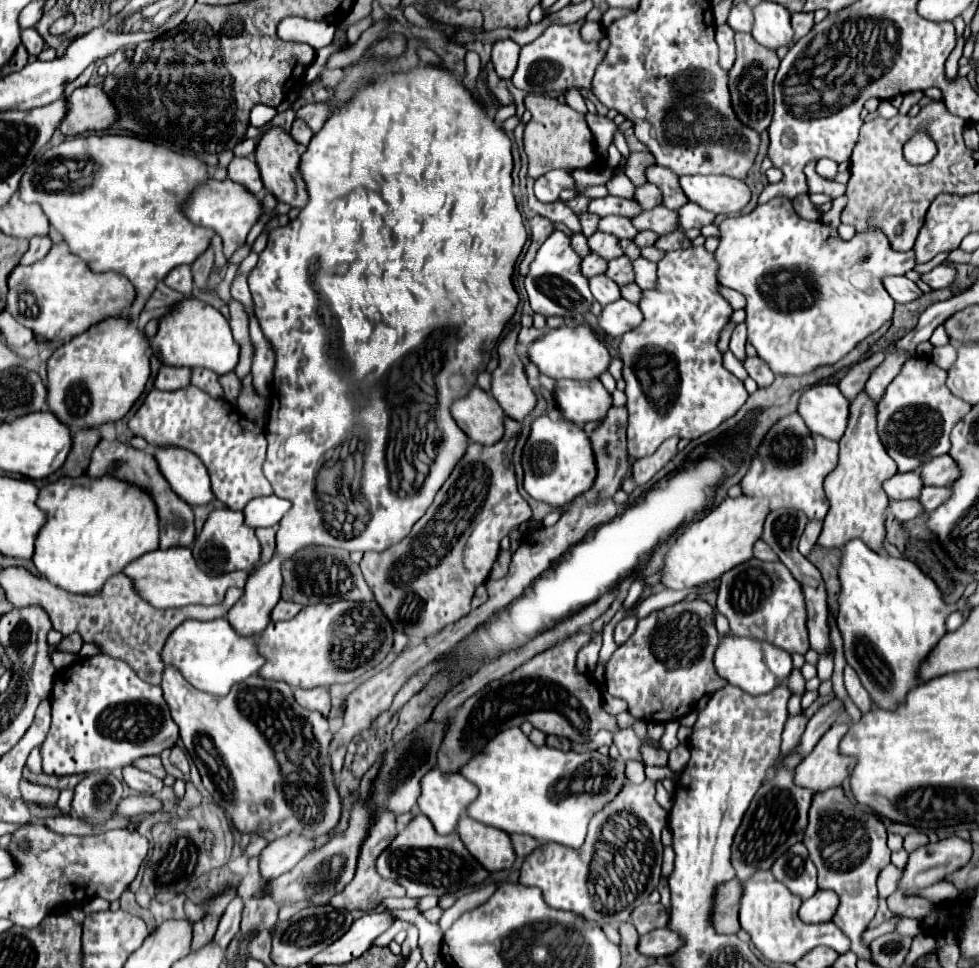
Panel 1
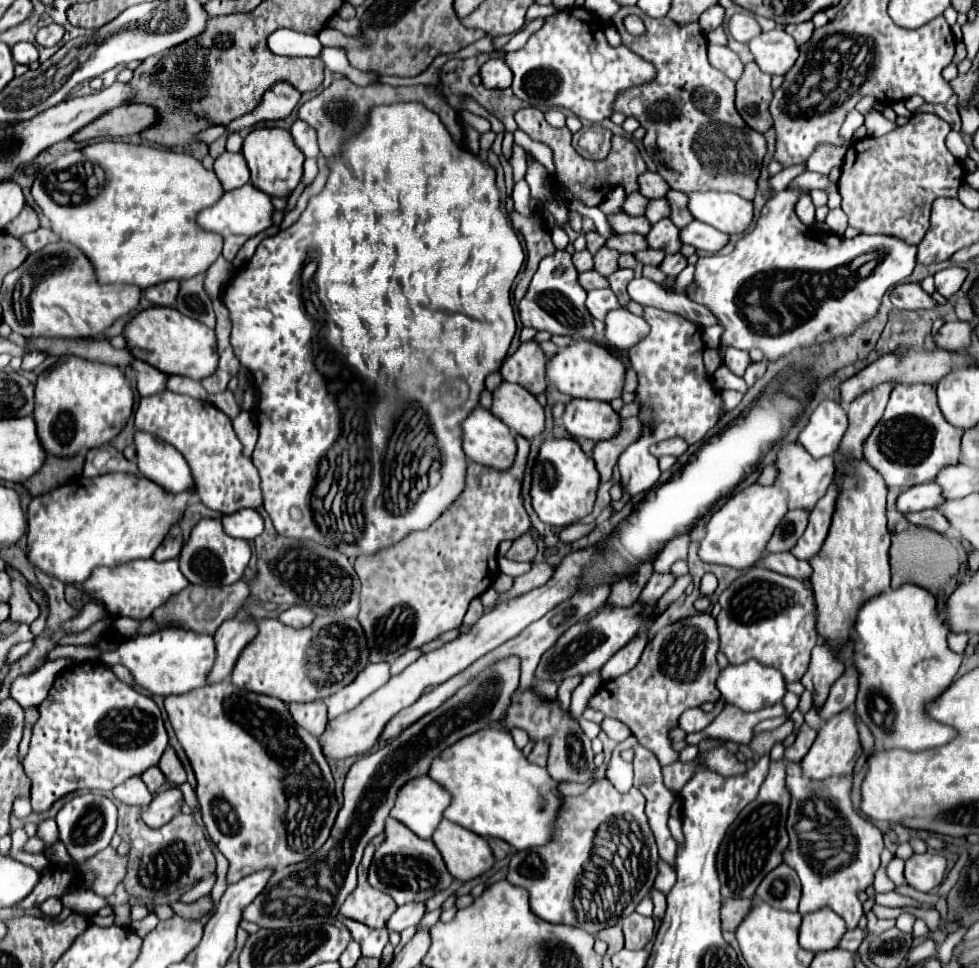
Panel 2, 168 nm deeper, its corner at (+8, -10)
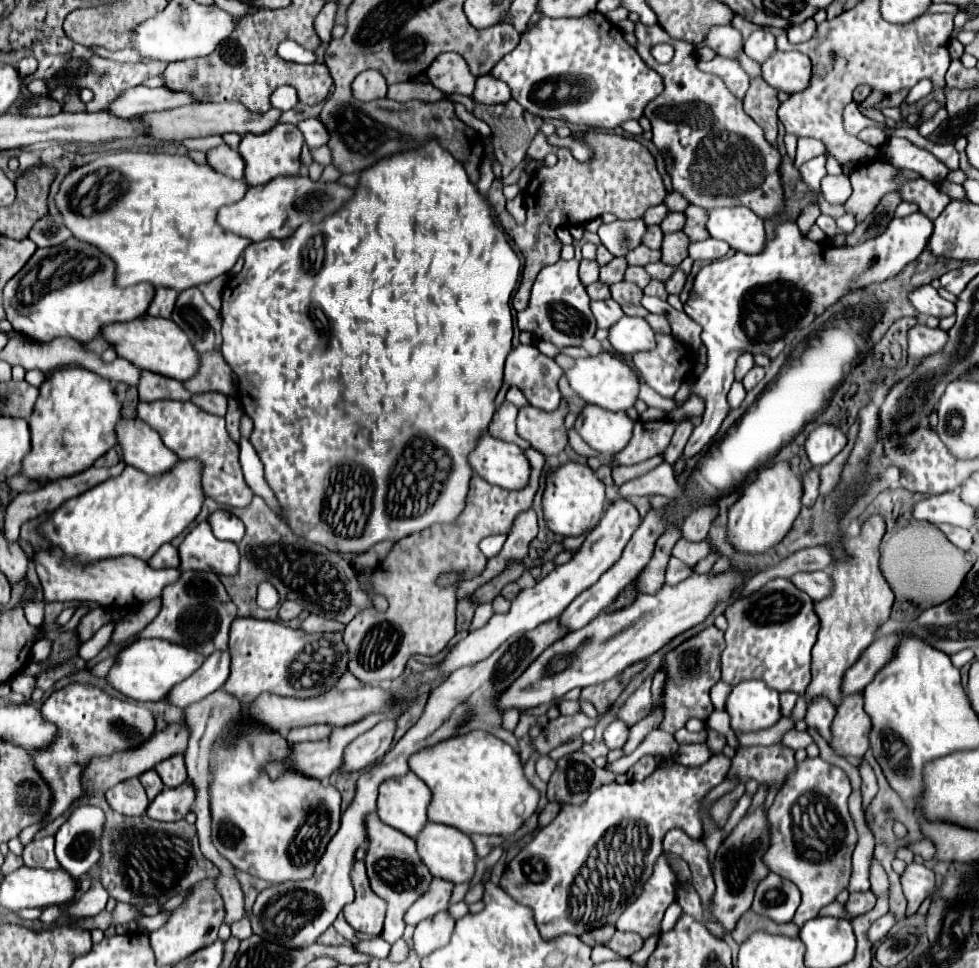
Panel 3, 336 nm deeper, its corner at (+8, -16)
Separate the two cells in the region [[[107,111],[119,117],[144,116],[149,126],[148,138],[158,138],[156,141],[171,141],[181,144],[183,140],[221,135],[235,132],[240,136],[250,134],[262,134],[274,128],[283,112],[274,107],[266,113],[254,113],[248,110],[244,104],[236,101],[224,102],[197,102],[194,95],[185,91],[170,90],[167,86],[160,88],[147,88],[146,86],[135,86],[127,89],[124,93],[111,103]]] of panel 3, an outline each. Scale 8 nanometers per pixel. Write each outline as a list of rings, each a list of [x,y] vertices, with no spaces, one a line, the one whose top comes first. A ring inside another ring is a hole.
[[[139,85],[122,93],[107,111],[113,112],[115,116],[128,118],[195,103],[197,101],[190,92],[170,90],[165,85],[160,88]]]
[[[236,101],[224,102],[197,102],[187,106],[179,106],[170,110],[161,112],[152,112],[144,116],[145,121],[149,126],[148,138],[158,138],[156,141],[171,141],[181,144],[183,140],[207,137],[213,135],[221,135],[224,133],[235,132],[240,136],[250,134],[262,134],[269,132],[274,128],[283,112],[274,107],[266,113],[254,113],[248,110],[244,104]]]

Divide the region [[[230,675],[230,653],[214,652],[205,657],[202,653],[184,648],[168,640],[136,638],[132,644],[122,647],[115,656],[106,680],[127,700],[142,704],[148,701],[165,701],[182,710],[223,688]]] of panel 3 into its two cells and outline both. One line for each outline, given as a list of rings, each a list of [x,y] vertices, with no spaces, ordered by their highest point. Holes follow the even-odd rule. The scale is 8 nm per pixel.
[[[136,638],[132,644],[118,651],[105,677],[108,684],[123,694],[127,700],[137,704],[158,702],[163,701],[165,696],[169,695],[169,691],[182,683],[182,680],[193,676],[194,672],[201,668],[204,660],[205,656],[202,656],[202,653],[168,640]]]
[[[214,652],[205,657],[201,668],[182,680],[177,686],[169,691],[164,701],[182,710],[192,703],[198,702],[212,694],[212,692],[223,688],[230,675],[230,653]]]

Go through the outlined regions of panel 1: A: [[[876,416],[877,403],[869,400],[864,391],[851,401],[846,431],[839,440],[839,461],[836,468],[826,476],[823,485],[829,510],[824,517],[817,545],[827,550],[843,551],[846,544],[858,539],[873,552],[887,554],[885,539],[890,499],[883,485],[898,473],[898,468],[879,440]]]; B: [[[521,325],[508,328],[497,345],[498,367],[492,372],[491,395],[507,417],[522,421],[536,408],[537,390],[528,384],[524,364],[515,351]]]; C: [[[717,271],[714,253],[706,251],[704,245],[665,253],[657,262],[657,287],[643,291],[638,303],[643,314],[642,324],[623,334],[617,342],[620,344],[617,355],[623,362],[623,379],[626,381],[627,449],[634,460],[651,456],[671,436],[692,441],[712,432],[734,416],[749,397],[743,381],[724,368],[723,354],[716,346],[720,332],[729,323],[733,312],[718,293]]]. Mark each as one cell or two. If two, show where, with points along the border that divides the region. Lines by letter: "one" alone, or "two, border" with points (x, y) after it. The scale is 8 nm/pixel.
A: one
B: one
C: one

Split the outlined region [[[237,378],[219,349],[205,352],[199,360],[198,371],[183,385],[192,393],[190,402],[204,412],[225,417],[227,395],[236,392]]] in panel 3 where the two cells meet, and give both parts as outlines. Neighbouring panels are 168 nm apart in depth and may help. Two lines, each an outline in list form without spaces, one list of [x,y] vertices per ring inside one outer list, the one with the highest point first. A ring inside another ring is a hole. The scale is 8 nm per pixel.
[[[215,349],[201,355],[198,371],[189,380],[185,380],[183,385],[193,395],[211,391],[231,395],[236,392],[236,381],[237,378],[223,354]]]
[[[203,392],[190,397],[190,402],[202,408],[204,412],[215,414],[218,417],[225,417],[227,411],[227,395],[220,392]]]

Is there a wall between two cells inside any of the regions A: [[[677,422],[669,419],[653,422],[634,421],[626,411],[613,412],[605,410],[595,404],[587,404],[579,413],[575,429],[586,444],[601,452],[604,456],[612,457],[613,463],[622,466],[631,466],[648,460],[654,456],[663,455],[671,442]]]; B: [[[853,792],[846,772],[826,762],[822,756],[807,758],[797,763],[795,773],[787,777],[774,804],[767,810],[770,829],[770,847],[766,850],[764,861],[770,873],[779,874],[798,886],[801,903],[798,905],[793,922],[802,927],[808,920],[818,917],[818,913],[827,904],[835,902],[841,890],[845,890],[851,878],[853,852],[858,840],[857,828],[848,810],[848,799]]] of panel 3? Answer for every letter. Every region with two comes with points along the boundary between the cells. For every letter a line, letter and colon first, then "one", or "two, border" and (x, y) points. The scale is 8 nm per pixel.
A: two, border (635, 422), (629, 441), (611, 456)
B: one

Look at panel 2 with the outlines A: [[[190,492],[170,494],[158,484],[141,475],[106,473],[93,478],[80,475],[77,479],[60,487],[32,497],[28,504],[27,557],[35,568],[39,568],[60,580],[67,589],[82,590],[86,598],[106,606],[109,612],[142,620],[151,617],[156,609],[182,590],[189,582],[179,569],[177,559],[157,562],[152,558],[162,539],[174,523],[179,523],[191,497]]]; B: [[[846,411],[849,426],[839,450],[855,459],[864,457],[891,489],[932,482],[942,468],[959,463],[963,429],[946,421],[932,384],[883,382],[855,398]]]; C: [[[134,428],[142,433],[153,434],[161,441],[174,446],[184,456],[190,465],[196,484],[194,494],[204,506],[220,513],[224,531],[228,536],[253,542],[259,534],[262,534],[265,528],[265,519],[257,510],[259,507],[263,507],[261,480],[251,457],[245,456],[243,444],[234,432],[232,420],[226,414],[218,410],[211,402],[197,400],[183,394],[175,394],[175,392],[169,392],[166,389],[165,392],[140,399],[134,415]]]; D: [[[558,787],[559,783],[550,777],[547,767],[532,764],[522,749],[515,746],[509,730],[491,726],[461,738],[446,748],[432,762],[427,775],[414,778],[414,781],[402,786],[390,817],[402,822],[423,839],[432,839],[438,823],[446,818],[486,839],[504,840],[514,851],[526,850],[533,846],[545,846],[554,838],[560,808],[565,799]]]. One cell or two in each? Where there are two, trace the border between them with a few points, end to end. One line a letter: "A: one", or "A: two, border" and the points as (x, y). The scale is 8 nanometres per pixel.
A: two, border (151, 558), (134, 559), (114, 567), (99, 566), (74, 588)
B: two, border (895, 385), (891, 389), (882, 415), (863, 441), (863, 456)
C: two, border (256, 509), (243, 508), (228, 515), (221, 515)
D: two, border (426, 775), (437, 781), (451, 796), (451, 801), (443, 811), (444, 817)

